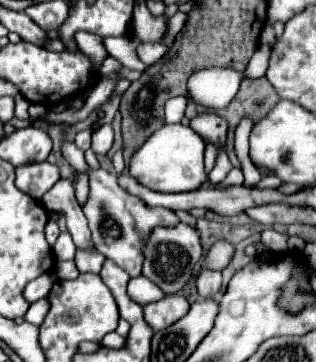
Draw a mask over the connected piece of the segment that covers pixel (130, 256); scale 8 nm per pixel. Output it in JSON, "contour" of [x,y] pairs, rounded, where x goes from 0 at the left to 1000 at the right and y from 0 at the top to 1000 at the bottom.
{"contour":[[[307,470],[282,481],[282,547],[263,564],[269,602],[282,608],[282,635],[294,646],[301,685],[370,735],[383,735],[408,762],[440,762],[453,740],[453,685],[497,624],[547,630],[566,613],[566,597],[535,575],[472,575],[446,547],[396,530],[377,514],[370,486],[339,470]]]}

